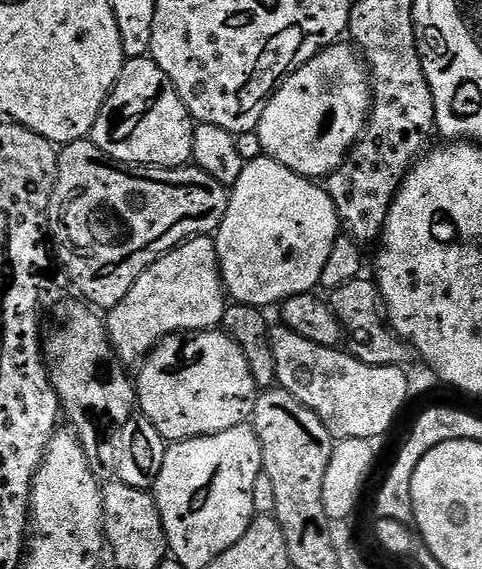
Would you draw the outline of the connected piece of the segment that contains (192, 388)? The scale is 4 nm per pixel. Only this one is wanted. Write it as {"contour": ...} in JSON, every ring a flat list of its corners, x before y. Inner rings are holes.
{"contour":[[222,329,166,335,138,364,137,370,139,376,136,374,133,382,138,410,156,426,157,432,166,441,216,435,247,423,254,416,257,388,253,373,249,373,249,361,245,361,245,353,241,353,230,335]]}

